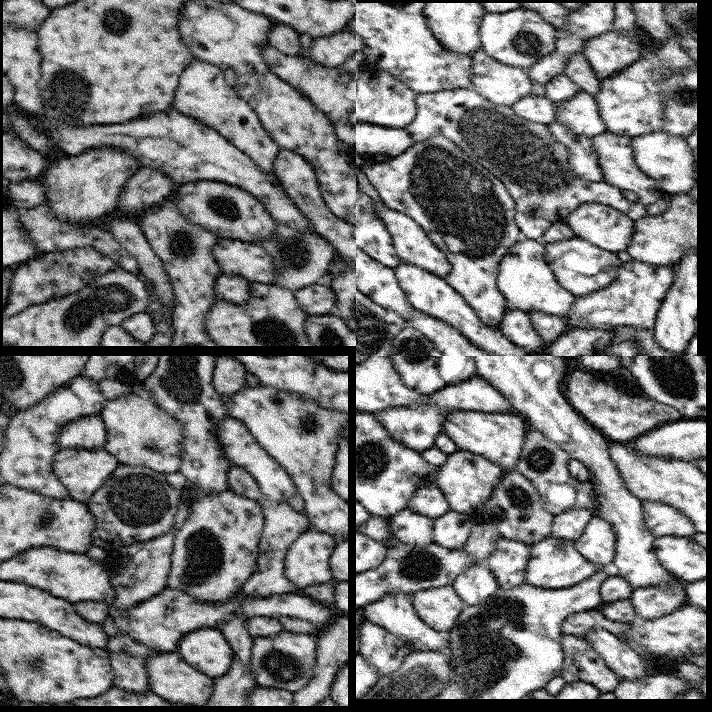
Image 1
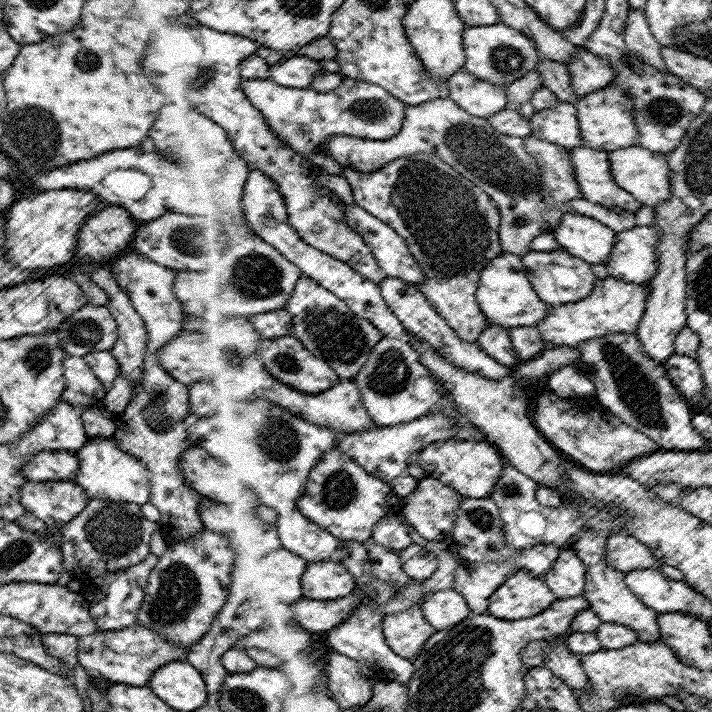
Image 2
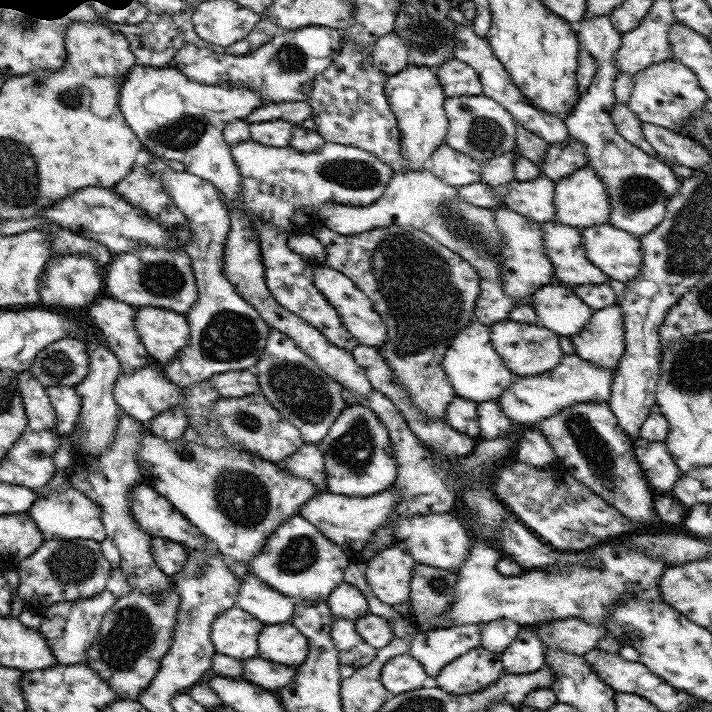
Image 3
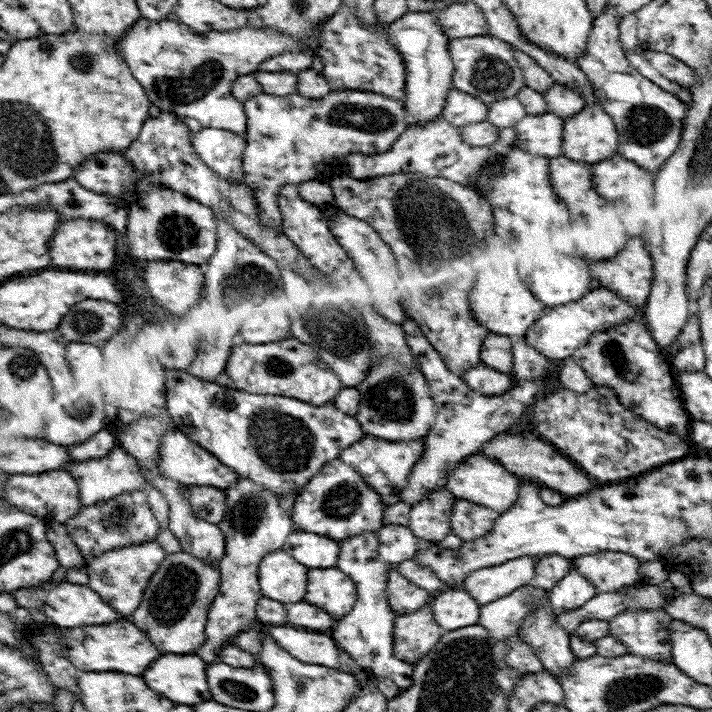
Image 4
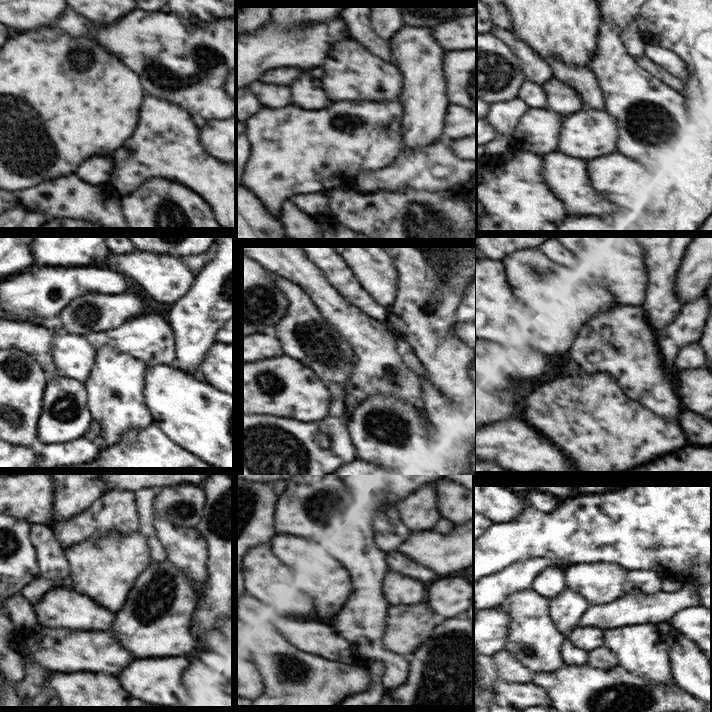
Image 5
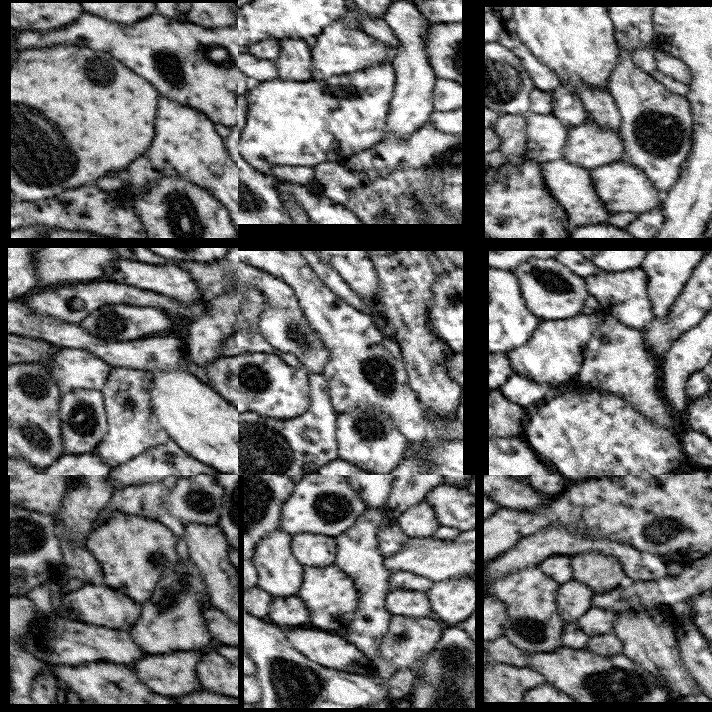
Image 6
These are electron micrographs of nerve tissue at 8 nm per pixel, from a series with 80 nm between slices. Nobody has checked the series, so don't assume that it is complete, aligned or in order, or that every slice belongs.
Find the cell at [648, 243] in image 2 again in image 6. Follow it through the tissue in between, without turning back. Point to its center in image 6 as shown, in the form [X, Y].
[623, 296]

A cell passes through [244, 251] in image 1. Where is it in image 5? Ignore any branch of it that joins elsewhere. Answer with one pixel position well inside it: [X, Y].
[167, 277]

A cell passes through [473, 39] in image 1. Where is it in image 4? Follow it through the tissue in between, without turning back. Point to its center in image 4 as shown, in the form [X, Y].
[417, 36]

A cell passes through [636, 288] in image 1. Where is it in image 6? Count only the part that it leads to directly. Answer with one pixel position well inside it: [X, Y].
[553, 355]

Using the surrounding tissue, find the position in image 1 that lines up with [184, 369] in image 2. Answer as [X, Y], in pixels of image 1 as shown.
[218, 333]

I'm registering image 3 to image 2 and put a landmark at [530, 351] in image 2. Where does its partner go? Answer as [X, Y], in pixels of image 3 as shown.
[500, 423]

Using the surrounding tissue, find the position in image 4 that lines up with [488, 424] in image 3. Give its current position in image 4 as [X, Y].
[526, 358]

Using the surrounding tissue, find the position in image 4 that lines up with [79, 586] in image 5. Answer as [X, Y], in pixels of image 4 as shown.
[96, 585]

